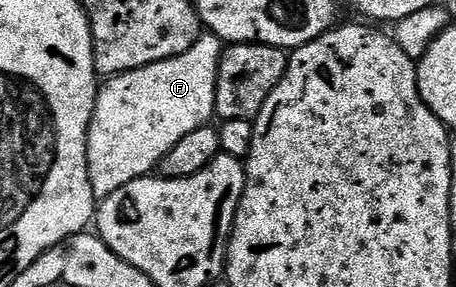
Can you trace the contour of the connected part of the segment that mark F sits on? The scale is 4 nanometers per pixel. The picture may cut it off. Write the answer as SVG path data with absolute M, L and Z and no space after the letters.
M209 32L203 33L180 56L148 64L144 68L113 75L101 87L90 121L90 143L86 159L95 199L107 198L112 192L157 171L159 164L196 128L215 117L216 80L224 43Z

